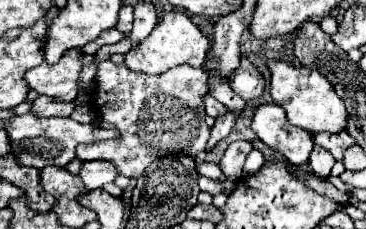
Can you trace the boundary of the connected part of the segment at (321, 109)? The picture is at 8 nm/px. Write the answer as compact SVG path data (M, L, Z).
M268 60L266 62L272 78L270 78L270 96L276 104L280 104L286 110L288 122L294 126L300 126L308 132L340 132L346 128L346 108L344 102L336 96L332 84L318 72L310 68L296 68L280 60Z

